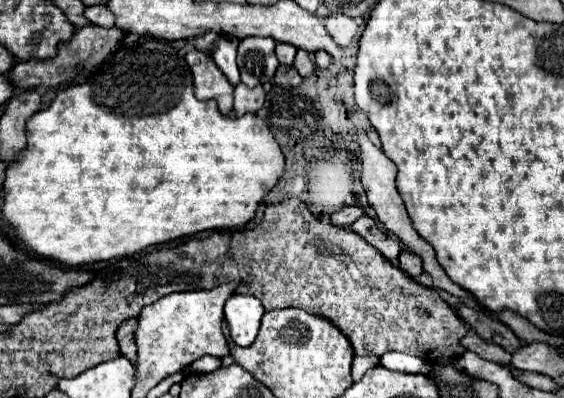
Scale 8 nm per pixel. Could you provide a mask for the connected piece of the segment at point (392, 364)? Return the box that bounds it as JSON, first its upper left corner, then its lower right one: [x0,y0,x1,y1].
[382,353,430,373]

